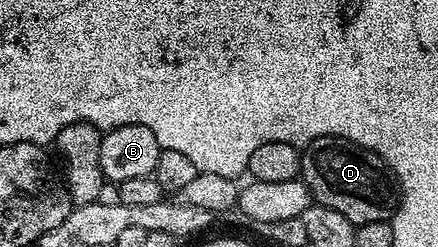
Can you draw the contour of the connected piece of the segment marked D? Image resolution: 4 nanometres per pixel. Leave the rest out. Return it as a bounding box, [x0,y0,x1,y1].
[299,136,401,226]

